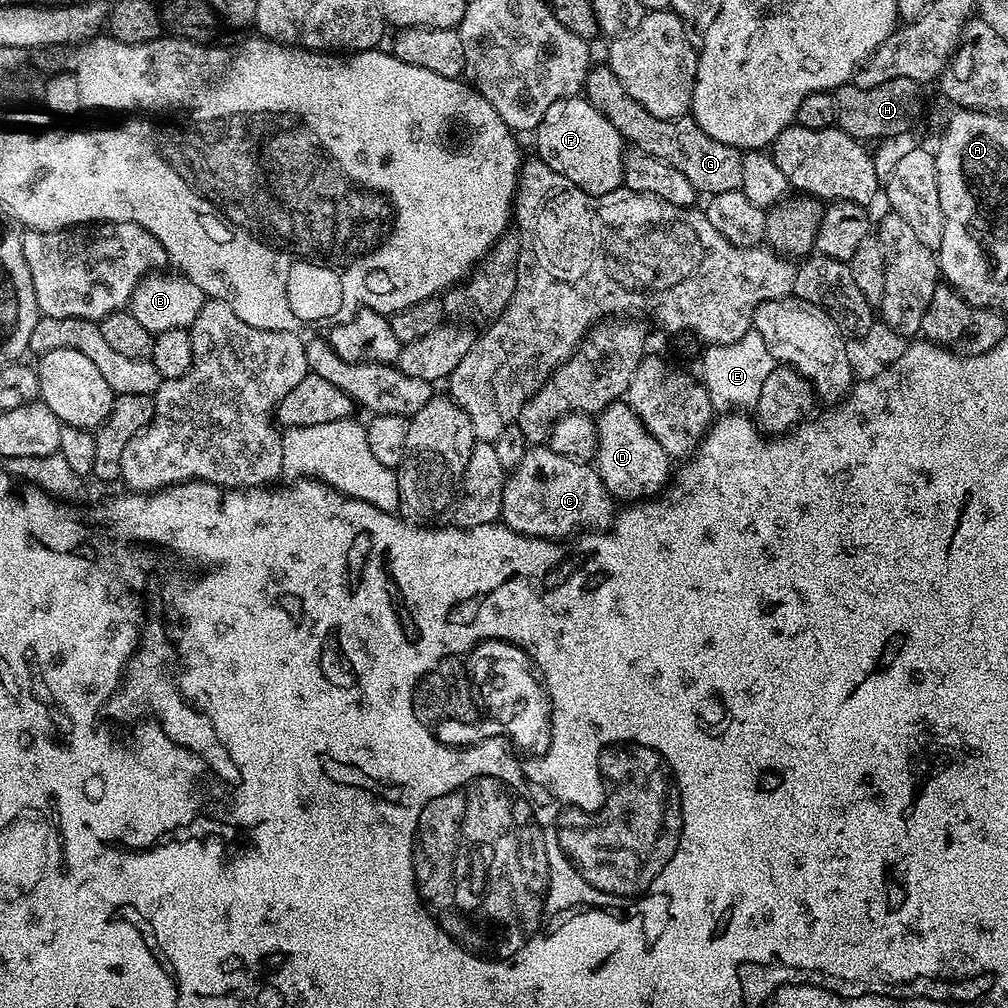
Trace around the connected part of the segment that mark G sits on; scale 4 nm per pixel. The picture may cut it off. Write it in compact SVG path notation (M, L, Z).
M606 66L589 67L588 76L584 79L582 89L583 95L597 108L600 113L608 119L610 126L618 130L618 134L624 139L635 151L645 152L678 170L681 174L686 174L690 186L694 186L697 193L713 196L723 192L738 192L742 186L742 152L741 149L726 146L726 142L718 142L718 138L710 138L702 126L698 126L696 121L691 118L681 118L678 120L663 120L654 118L654 114L647 112L641 104L634 102L630 94L626 94L626 86L618 82L618 78Z

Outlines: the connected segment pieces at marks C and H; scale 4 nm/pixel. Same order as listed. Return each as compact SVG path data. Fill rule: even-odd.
M547 446L529 447L524 453L522 462L518 462L518 466L511 469L504 477L500 520L506 527L518 534L537 536L543 540L561 541L581 530L611 529L613 519L612 495L606 490L595 467L588 462L566 458Z
M894 78L885 84L874 86L870 90L862 90L851 82L835 89L836 123L835 127L850 134L861 142L881 142L882 140L912 132L924 112L924 100L920 97L921 81L910 78Z

